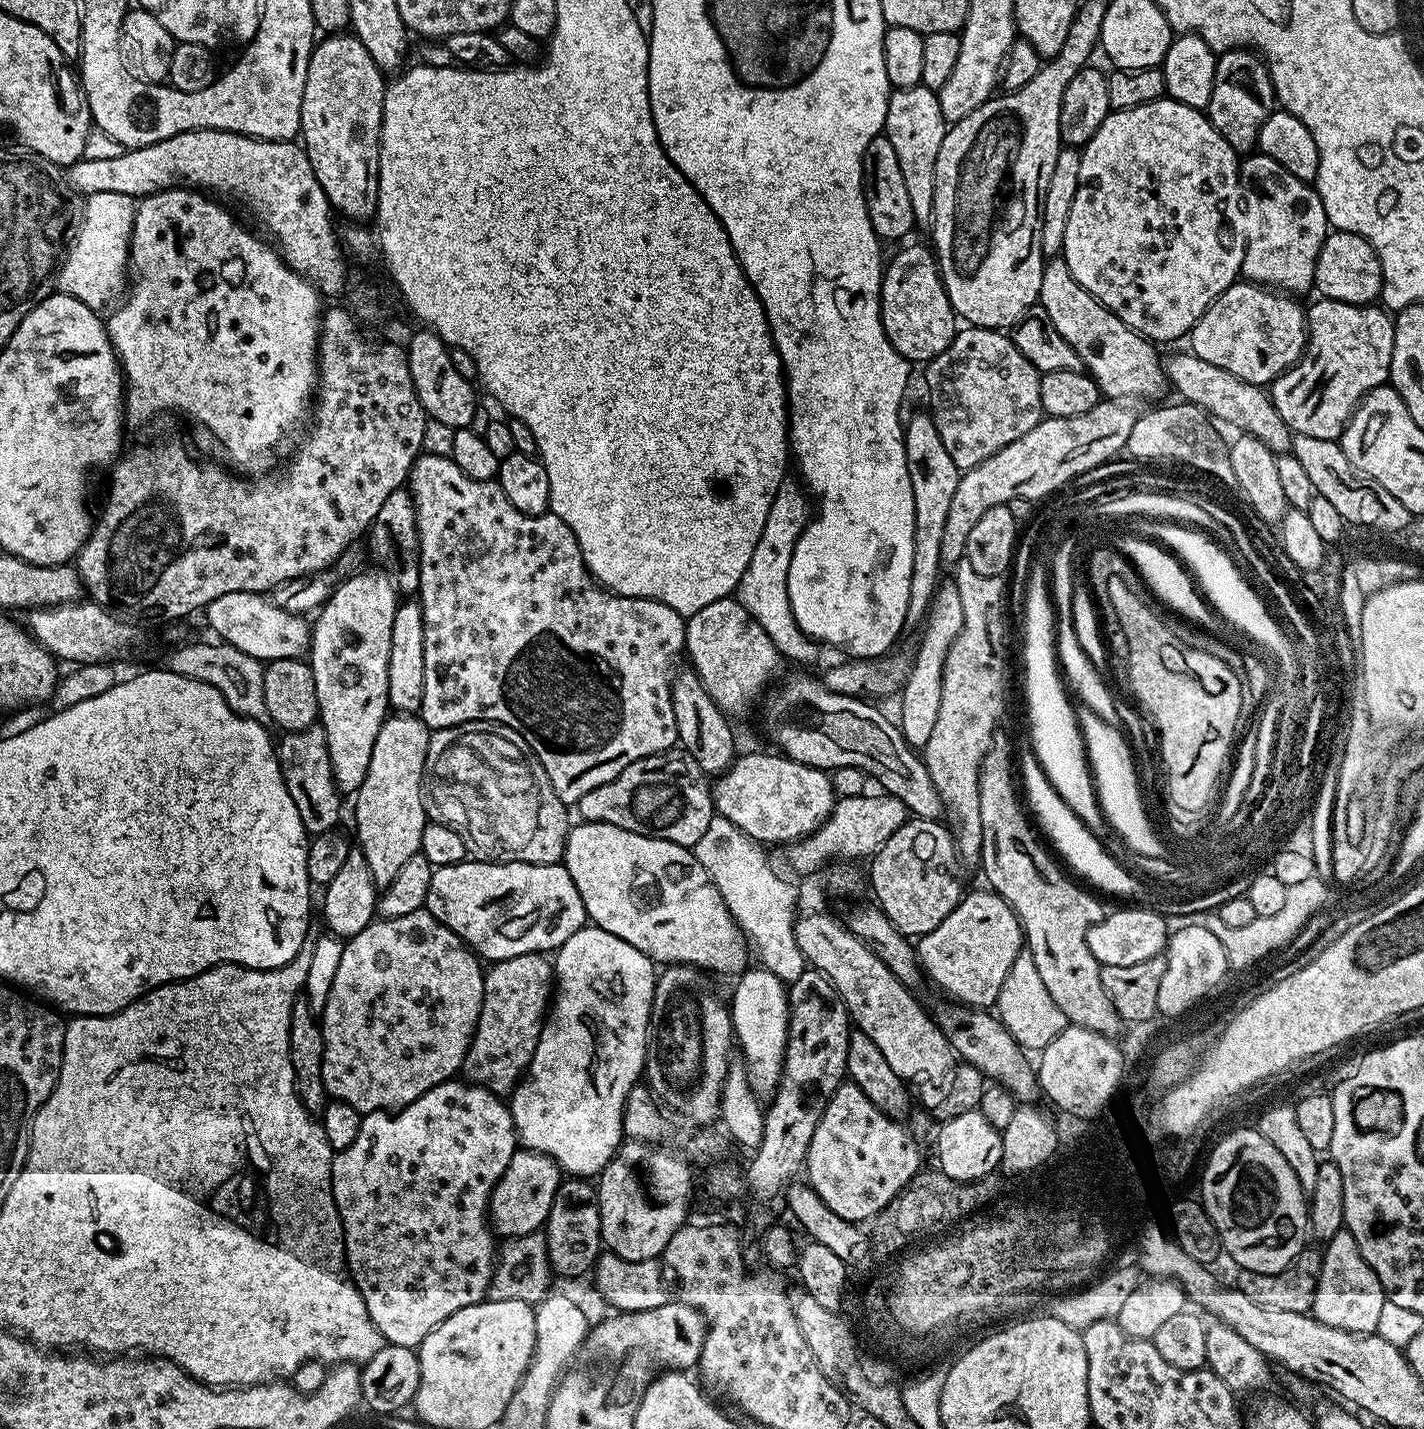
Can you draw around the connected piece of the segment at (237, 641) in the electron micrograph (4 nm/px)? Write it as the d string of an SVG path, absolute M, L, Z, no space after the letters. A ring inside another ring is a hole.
M235 591L224 594L207 605L204 615L223 643L230 644L261 662L300 658L311 647L309 621L306 622L307 619L299 613L282 610L261 593Z

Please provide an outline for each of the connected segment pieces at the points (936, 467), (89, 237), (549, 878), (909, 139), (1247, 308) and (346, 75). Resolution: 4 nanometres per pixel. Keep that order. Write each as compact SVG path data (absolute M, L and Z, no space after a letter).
M927 411L916 412L909 420L907 417L904 424L904 449L910 490L914 490L914 566L910 570L910 602L906 606L904 619L905 629L911 630L924 622L941 579L942 530L946 527L946 514L950 510L954 490L958 490L962 473L950 459L950 453L938 434L938 426L934 426Z
M94 194L83 203L84 217L80 220L76 241L67 245L66 255L54 276L54 284L61 293L78 298L86 306L100 310L103 309L103 304L111 305L125 291L136 204L133 197L126 194Z
M465 860L448 867L436 868L425 902L428 912L454 930L464 943L481 959L496 963L522 954L554 952L570 935L585 927L587 912L582 896L563 864L494 863Z
M923 84L912 88L898 88L889 95L886 106L886 122L883 135L887 136L894 154L898 154L898 167L906 182L910 206L914 209L917 225L928 226L934 214L934 166L938 162L938 150L946 131L939 95Z
M1251 282L1231 284L1202 314L1190 333L1190 351L1251 384L1271 385L1299 360L1308 339L1306 312L1299 299Z
M328 34L323 37L324 41L317 43L312 50L312 57L306 70L306 86L302 90L302 114L300 115L300 134L304 153L310 158L310 166L314 166L314 178L322 186L328 203L337 213L349 216L352 222L368 222L375 217L378 206L378 190L380 189L380 127L382 126L382 114L384 113L384 90L386 87L385 73L370 58L370 50L362 46L362 42L355 34Z

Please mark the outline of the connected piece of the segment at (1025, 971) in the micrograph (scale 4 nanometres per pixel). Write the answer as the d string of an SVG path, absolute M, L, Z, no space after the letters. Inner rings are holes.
M1027 950L1021 951L1014 958L1013 965L1002 982L994 1008L1006 1030L1025 1050L1045 1048L1047 1044L1054 1042L1054 1038L1058 1038L1058 1034L1062 1034L1064 1028L1069 1027L1066 1014L1062 1014L1062 1010L1058 1010L1058 1002L1050 998L1050 990L1046 990L1042 977L1038 974L1038 966L1034 966L1034 958Z

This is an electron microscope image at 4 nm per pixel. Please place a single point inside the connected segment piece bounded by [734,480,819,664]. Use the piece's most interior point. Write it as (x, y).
(763, 589)

